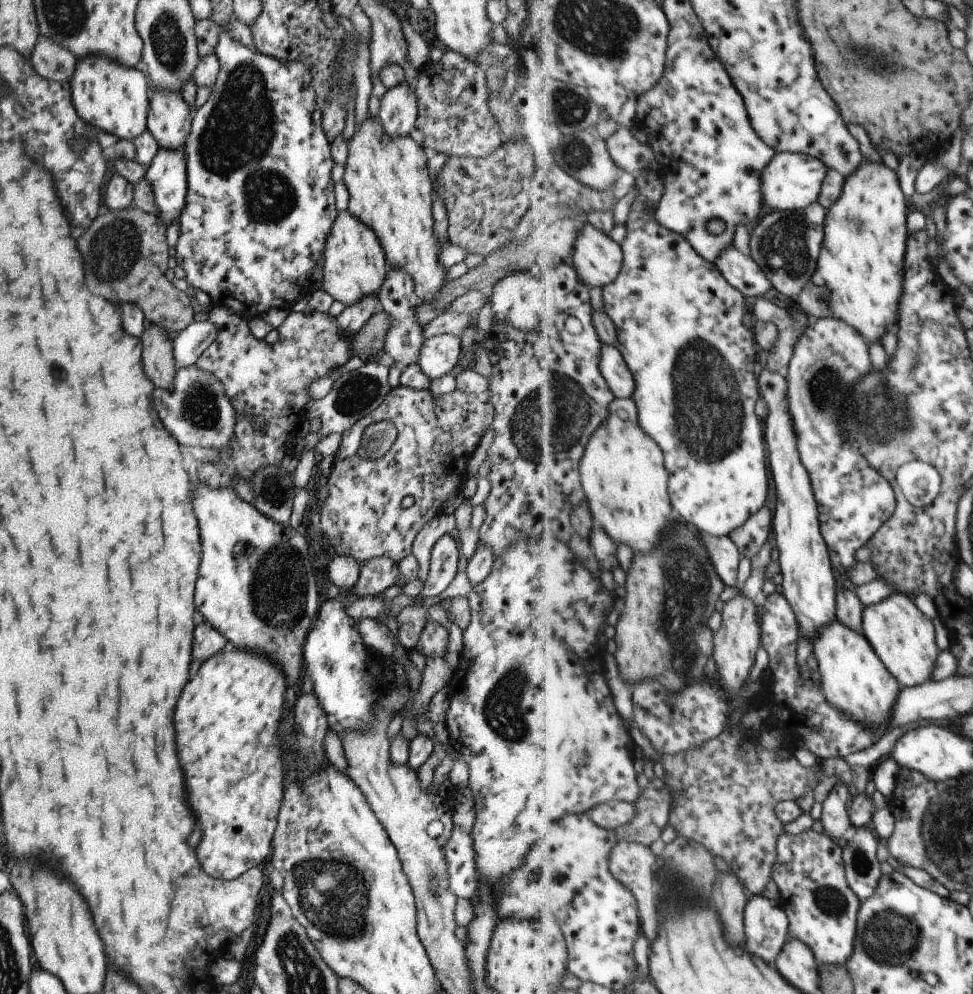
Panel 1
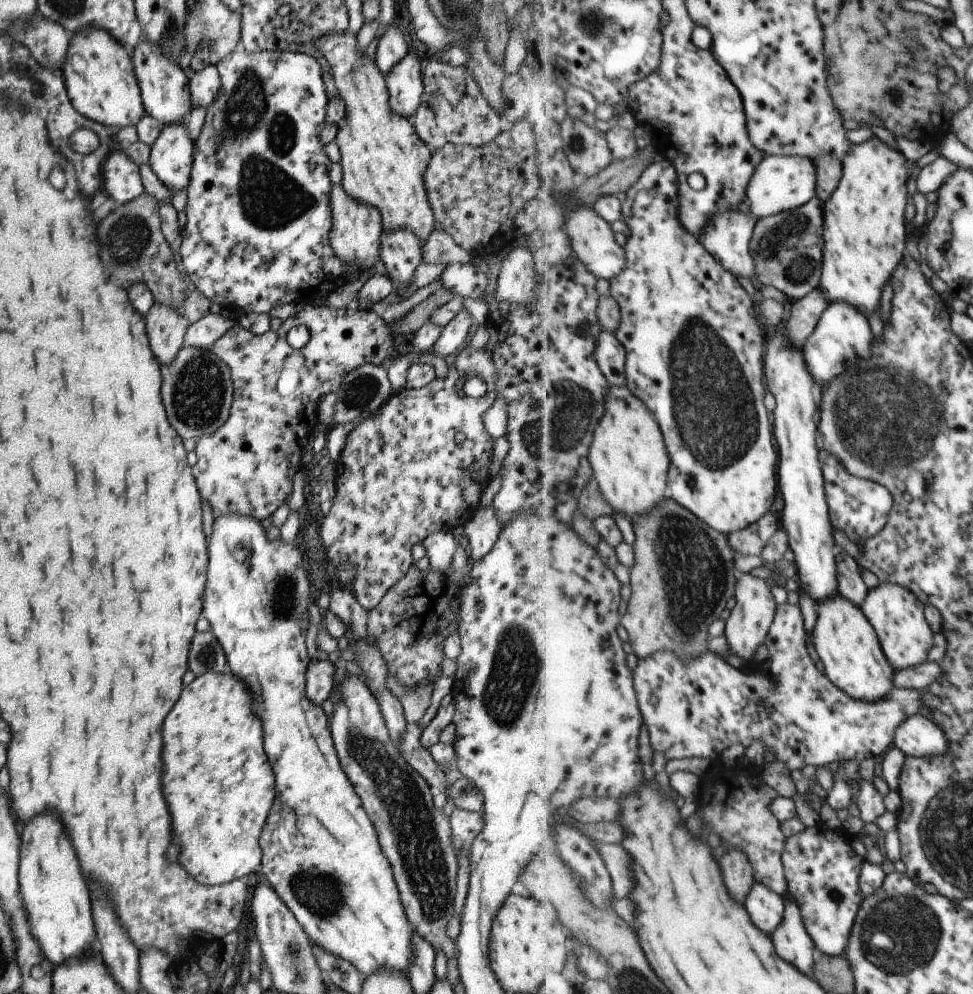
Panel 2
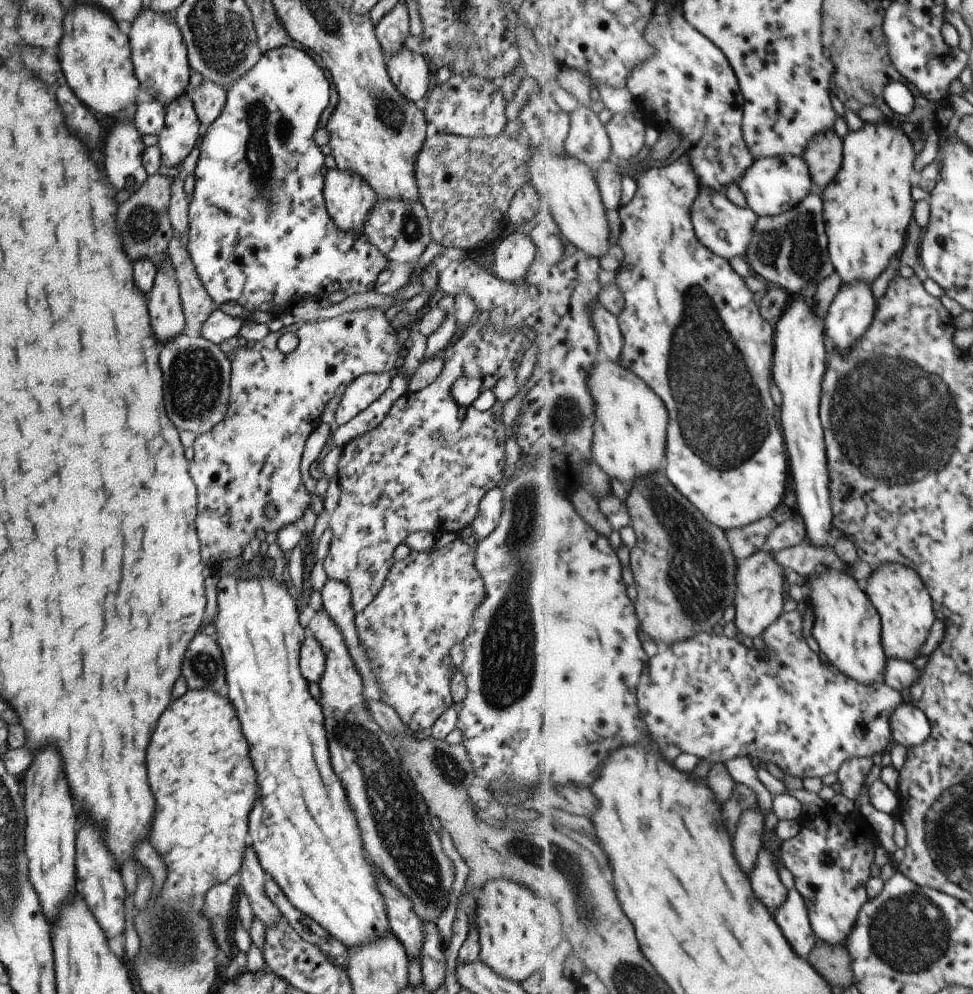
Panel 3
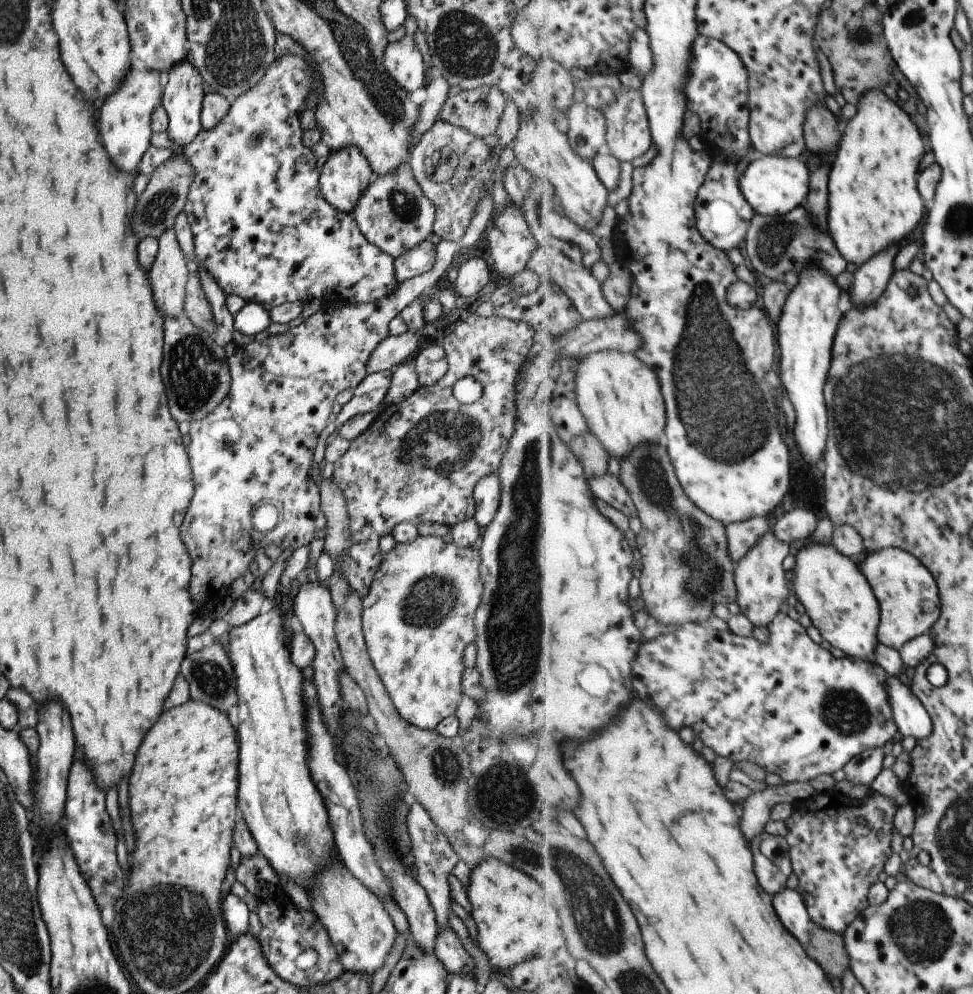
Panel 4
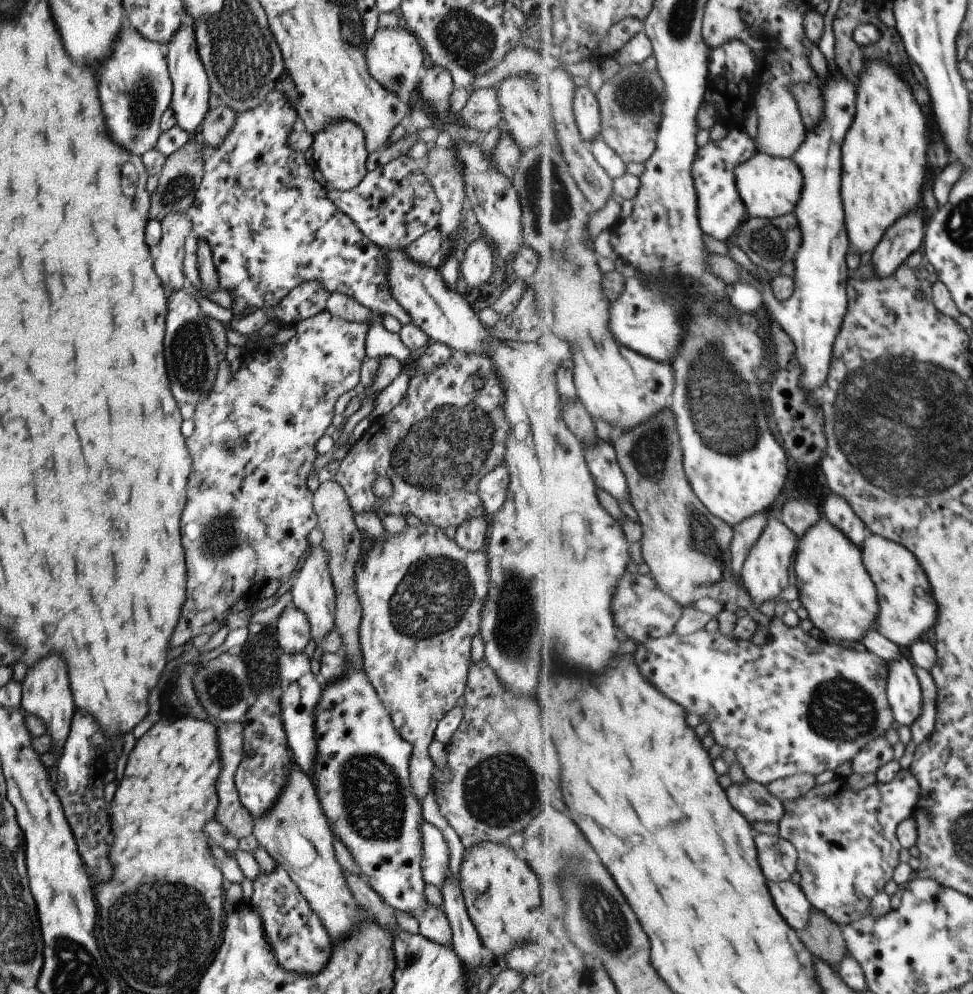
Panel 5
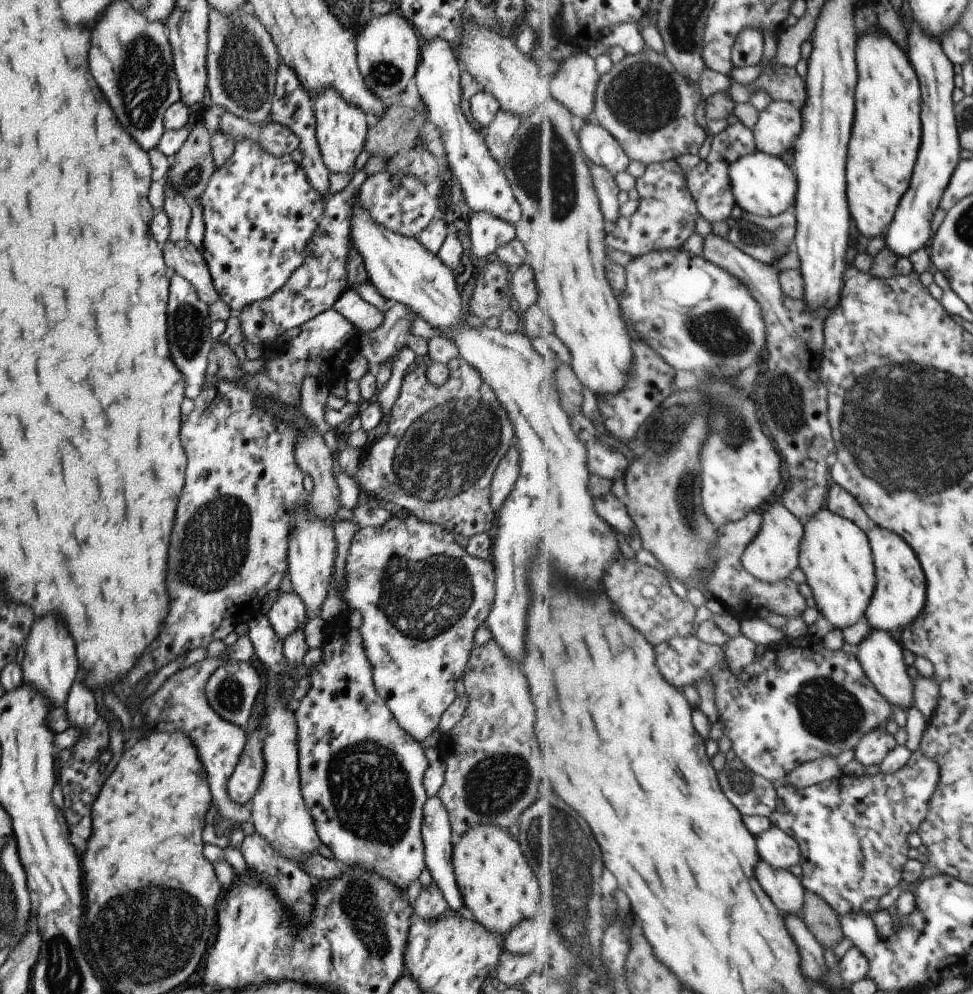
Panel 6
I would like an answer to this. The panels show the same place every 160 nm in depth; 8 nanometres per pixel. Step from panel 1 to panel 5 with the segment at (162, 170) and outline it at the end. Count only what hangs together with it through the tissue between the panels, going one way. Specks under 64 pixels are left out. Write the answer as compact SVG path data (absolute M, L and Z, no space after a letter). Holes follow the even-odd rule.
M185 15L185 20L168 40L166 44L166 67L172 82L170 107L176 118L176 126L181 127L187 134L196 135L199 124L209 110L207 98L210 95L210 86L196 51L194 28L191 24L192 21L189 16Z

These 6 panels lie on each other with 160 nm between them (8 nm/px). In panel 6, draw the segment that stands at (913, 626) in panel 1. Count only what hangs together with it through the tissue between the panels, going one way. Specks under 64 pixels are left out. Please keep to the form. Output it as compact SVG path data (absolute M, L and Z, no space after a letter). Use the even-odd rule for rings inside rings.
M875 524L868 532L876 564L876 589L867 616L873 629L893 632L912 624L927 602L927 576L917 551L900 534Z

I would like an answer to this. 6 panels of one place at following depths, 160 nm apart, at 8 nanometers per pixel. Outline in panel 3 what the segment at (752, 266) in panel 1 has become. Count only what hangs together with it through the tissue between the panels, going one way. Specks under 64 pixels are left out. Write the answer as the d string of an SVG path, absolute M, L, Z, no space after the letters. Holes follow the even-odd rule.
M703 185L700 188L700 194L696 198L695 205L692 206L692 219L696 226L696 235L706 247L726 259L739 256L746 260L754 224L758 217L751 207L736 206L727 198L725 190L718 191L711 185Z

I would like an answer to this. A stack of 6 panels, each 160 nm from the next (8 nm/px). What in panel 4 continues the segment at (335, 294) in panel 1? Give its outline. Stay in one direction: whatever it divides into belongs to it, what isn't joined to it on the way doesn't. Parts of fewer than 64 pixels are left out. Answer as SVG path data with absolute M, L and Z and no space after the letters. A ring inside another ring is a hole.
M347 145L329 152L318 174L318 185L334 209L350 213L371 176L373 172L364 154L356 146Z

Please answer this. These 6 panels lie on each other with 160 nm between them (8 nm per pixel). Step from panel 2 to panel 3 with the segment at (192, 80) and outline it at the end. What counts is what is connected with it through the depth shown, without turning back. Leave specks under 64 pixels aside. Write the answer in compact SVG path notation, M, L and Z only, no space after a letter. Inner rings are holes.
M203 81L196 90L188 94L198 122L204 127L209 126L222 111L226 101L226 90L209 81Z

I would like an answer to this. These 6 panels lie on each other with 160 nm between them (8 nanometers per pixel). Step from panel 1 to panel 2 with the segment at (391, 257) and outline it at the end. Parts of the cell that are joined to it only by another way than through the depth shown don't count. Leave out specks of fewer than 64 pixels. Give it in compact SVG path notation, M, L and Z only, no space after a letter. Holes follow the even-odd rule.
M345 30L314 40L314 46L331 68L335 88L343 101L345 119L333 140L340 152L340 185L350 197L379 211L383 232L405 227L418 236L422 246L434 230L433 213L422 179L432 152L418 137L411 119L391 110L384 74L365 52L357 53L355 36Z

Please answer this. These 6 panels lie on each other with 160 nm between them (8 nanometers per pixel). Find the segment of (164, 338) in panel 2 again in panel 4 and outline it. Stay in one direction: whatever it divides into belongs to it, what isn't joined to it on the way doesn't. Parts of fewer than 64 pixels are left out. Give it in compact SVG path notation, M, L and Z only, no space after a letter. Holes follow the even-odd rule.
M172 228L165 229L157 239L158 249L147 270L151 292L162 316L174 317L182 312L187 264Z

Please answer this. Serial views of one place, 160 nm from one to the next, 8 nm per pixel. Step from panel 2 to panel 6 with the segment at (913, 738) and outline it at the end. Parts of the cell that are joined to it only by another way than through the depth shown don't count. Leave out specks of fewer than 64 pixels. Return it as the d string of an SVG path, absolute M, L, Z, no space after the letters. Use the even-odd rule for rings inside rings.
M872 629L866 636L866 640L860 645L854 646L853 652L860 659L860 663L867 671L868 678L874 686L892 705L901 708L914 706L914 682L916 678L907 676L907 666L903 662L903 644L895 640L889 631Z

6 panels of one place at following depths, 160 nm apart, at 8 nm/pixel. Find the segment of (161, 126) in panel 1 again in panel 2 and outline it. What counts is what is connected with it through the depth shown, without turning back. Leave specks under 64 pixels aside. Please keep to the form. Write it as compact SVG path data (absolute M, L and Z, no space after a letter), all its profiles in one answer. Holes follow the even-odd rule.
M143 39L136 42L130 56L144 112L164 124L181 123L191 109L188 79L177 60L170 59L154 42Z

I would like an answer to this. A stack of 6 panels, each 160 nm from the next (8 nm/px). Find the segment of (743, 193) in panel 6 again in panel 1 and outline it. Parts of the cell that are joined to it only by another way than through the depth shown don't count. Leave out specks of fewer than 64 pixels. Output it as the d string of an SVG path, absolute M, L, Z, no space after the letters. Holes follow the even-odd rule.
M777 153L767 165L762 178L764 204L775 211L807 209L819 200L828 166L819 159L803 153Z

